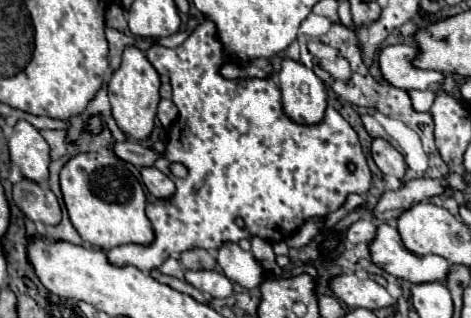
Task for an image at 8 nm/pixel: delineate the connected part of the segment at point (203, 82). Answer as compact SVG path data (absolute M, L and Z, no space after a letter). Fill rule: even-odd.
M201 23L185 43L175 49L147 49L147 59L161 73L169 75L173 87L173 103L179 109L177 129L179 147L167 147L155 161L155 167L165 173L175 183L175 193L167 201L149 201L147 217L153 225L155 239L149 245L119 245L107 251L109 261L117 265L135 265L141 271L151 271L159 267L167 257L177 257L189 247L201 247L211 253L225 241L239 243L241 239L261 237L267 243L277 243L289 239L309 217L323 217L341 207L349 193L367 195L371 187L371 171L367 167L365 155L361 151L357 133L351 125L333 109L327 107L325 117L315 125L301 125L291 121L281 105L281 91L271 77L239 77L225 79L219 71L229 61L243 67L243 63L229 55L215 33L215 25ZM347 161L353 161L357 169L351 173ZM169 163L183 163L189 173L185 179L177 179L169 171ZM235 217L243 217L245 227L235 225Z

